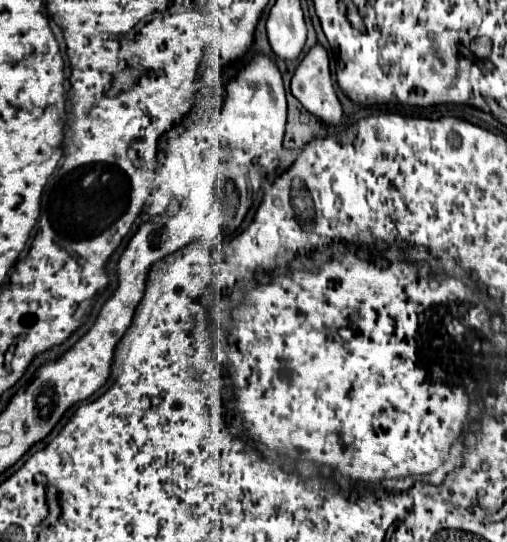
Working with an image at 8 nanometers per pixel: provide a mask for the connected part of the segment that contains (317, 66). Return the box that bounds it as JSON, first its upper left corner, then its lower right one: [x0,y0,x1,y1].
[290,44,342,124]

